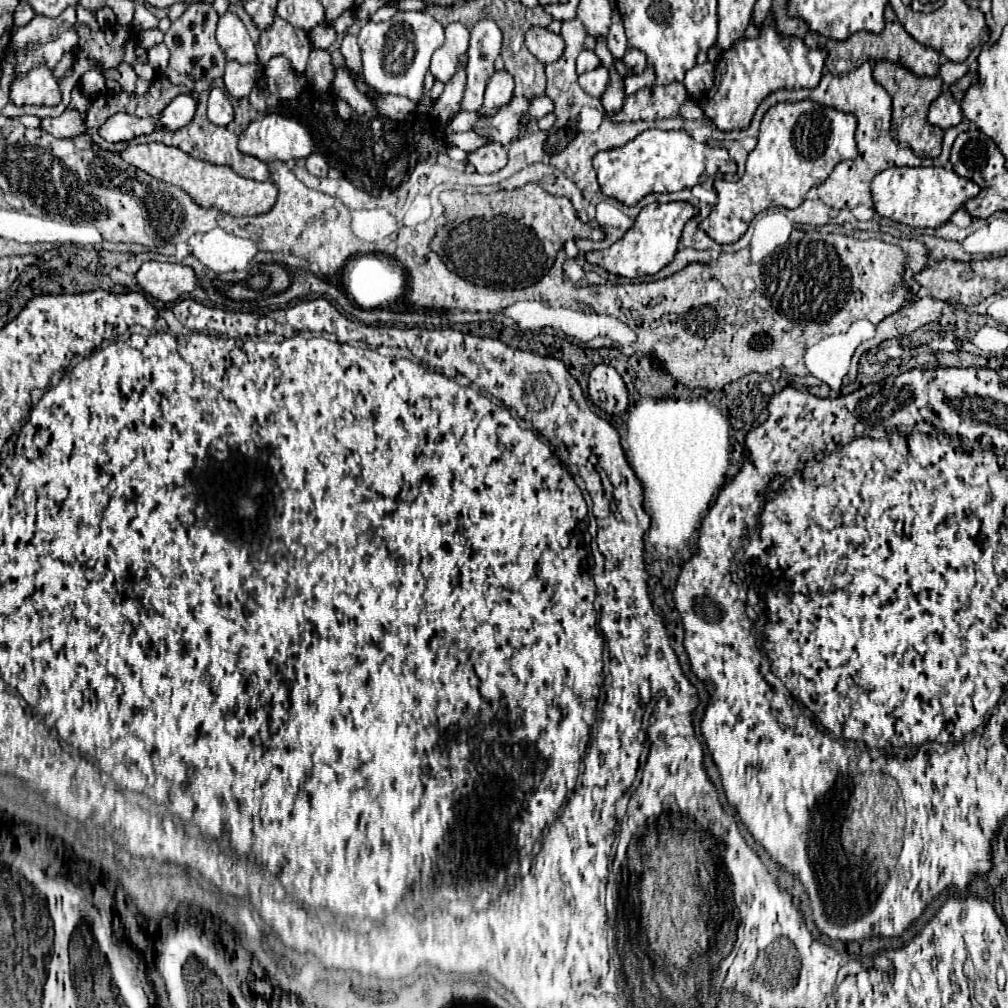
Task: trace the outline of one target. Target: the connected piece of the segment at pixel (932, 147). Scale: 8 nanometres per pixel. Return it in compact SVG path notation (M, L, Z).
M877 61L873 67L873 79L891 95L893 99L893 119L891 119L891 137L895 141L907 143L917 157L937 157L941 153L943 131L935 125L929 125L927 111L933 99L941 95L941 77L919 77L907 67L891 61Z

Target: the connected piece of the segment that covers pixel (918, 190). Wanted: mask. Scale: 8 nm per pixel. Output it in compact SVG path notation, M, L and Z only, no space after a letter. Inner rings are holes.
M889 167L871 181L873 209L891 221L911 227L941 227L969 199L979 195L979 187L945 167Z

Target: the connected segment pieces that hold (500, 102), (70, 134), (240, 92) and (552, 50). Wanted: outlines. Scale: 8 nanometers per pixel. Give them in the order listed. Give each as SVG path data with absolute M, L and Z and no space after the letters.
M495 71L491 81L485 89L485 101L479 111L481 117L495 115L503 105L507 105L513 99L513 75L507 71Z
M65 109L59 117L41 119L41 129L59 139L75 139L77 135L85 133L85 121L81 119L79 111Z
M229 61L225 65L225 89L231 97L247 97L259 79L259 65L241 65L237 61Z
M531 27L525 33L525 45L543 65L557 61L565 49L561 35L555 35L545 27Z

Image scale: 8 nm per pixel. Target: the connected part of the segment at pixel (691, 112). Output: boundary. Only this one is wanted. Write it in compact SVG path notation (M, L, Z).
M687 101L685 105L681 105L679 115L685 117L685 119L701 119L703 117L703 111L701 111L701 107L695 101Z

